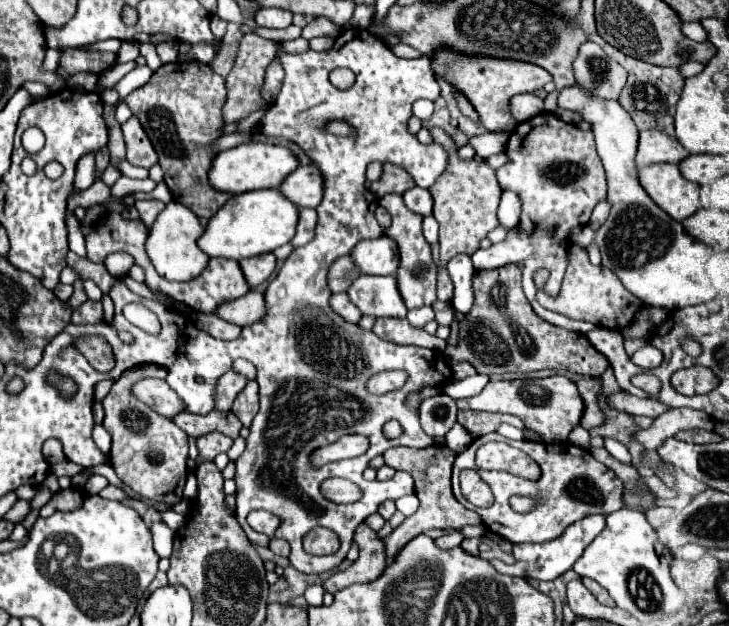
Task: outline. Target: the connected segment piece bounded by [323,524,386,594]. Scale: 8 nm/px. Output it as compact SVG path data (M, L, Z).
M362 524L354 534L354 542L360 548L360 558L350 568L332 574L323 583L326 592L334 594L346 586L352 586L352 584L372 582L386 568L384 540L374 530L370 530L366 524Z

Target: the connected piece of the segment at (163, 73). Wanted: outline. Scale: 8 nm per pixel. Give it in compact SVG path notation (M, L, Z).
M172 62L172 64L162 64L142 88L134 90L124 100L130 106L130 110L134 112L134 116L138 116L138 120L142 122L142 128L148 134L148 138L160 158L158 164L164 170L164 182L168 184L172 198L176 202L188 206L198 218L208 218L208 220L218 212L220 206L224 206L224 202L228 198L232 198L232 194L212 188L208 182L208 170L212 166L212 160L216 158L216 154L212 152L212 144L222 136L222 126L224 126L224 118L222 118L222 106L226 102L226 84L224 82L226 80L220 74L216 74L208 64Z

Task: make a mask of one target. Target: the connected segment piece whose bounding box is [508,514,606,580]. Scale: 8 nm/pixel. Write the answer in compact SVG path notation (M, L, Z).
M594 514L582 518L582 522L574 522L574 526L570 526L570 530L566 530L566 534L562 534L562 538L556 538L554 542L544 542L538 546L534 544L514 546L516 562L508 566L508 574L524 580L554 580L574 566L574 562L582 556L584 548L602 532L604 526L606 526L605 516Z

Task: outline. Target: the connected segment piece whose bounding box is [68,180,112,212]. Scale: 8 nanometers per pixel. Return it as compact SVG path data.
M96 180L88 190L82 190L82 192L76 192L76 194L70 196L70 200L68 200L68 210L74 212L76 206L88 208L88 206L94 206L94 204L102 204L102 202L106 202L110 196L112 196L112 194L110 194L110 188L108 188L102 180Z

